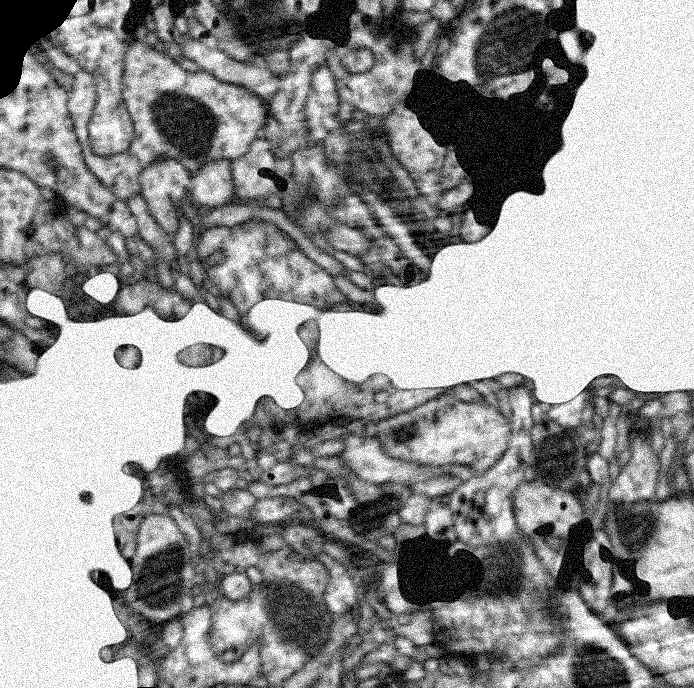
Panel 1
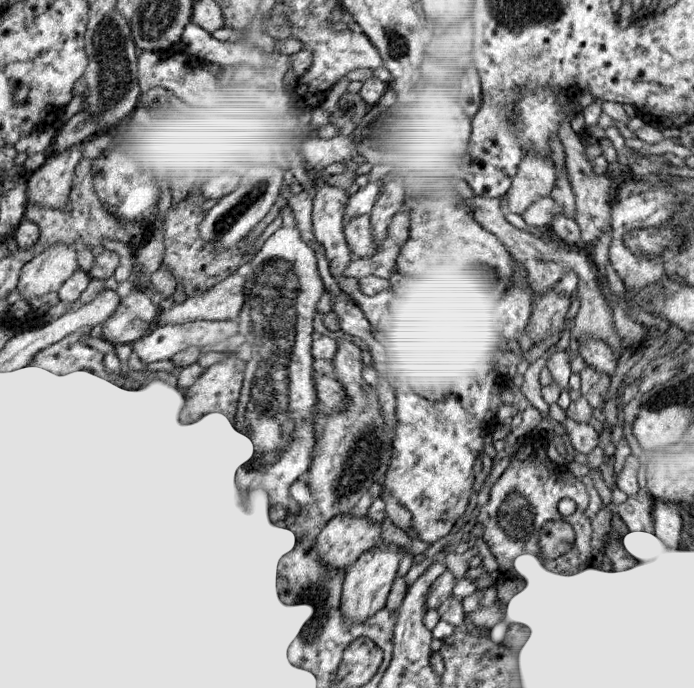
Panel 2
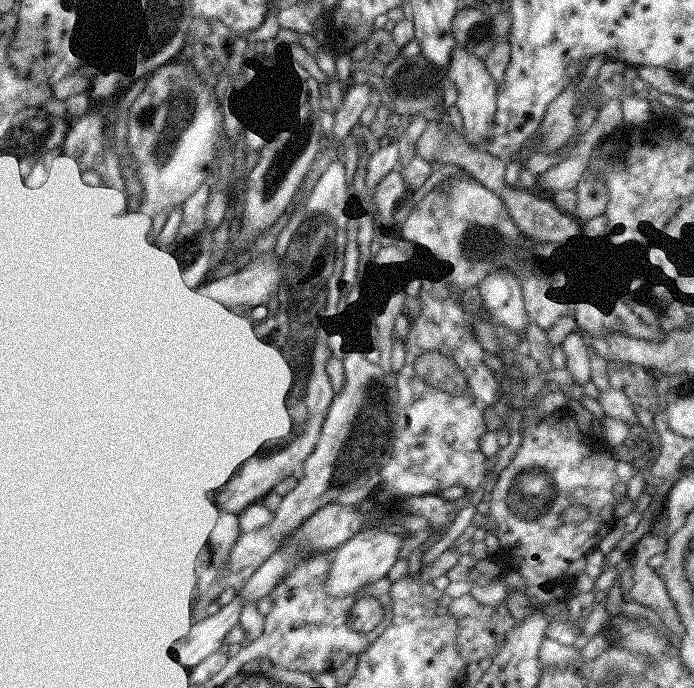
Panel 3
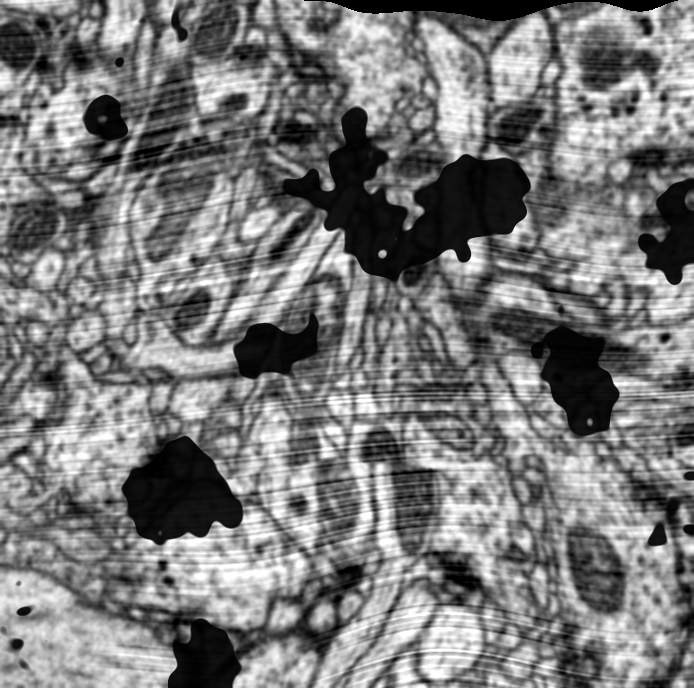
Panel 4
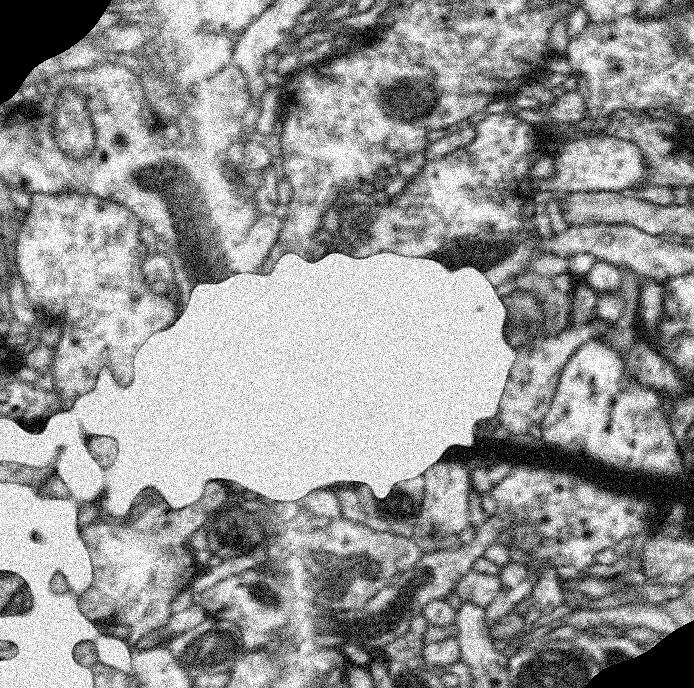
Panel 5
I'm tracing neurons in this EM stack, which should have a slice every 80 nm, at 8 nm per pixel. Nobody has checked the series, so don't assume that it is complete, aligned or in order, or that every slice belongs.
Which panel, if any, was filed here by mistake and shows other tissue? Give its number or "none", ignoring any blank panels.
none

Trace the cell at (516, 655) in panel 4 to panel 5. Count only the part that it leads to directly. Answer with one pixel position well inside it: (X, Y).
(568, 108)

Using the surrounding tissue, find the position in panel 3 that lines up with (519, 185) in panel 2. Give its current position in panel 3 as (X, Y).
(533, 146)

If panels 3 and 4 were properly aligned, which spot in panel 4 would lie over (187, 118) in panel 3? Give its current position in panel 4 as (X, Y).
(191, 207)

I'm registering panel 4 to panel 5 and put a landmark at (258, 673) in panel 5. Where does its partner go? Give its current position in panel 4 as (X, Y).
(166, 61)

